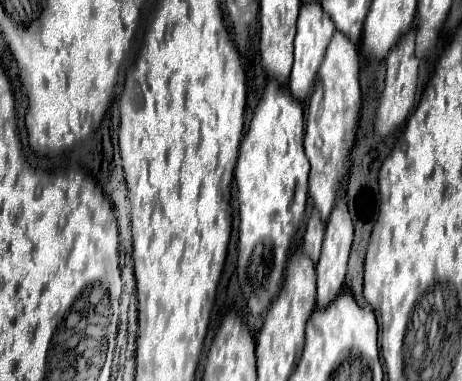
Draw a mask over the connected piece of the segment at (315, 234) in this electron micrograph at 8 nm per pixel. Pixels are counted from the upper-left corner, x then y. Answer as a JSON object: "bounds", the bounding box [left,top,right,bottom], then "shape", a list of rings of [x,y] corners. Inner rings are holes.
{"bounds":[304,209,324,263],"shape":[[[314,209],[310,213],[310,219],[306,223],[306,233],[304,233],[304,253],[310,255],[310,259],[314,263],[318,261],[318,255],[320,255],[322,237],[324,237],[324,223],[322,223],[318,211]]]}

